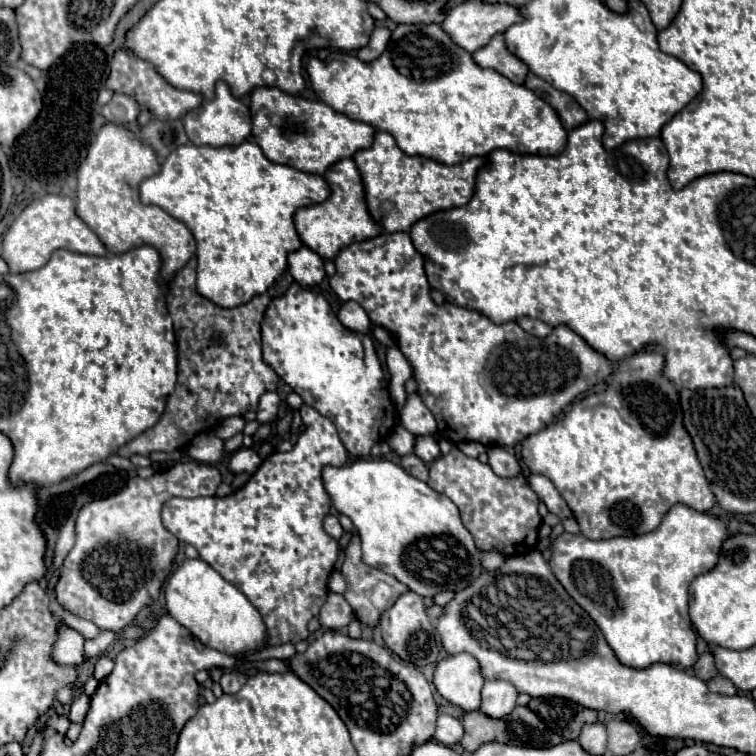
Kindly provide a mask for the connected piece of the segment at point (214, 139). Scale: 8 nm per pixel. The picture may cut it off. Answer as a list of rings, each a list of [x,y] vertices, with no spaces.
[[[224,81],[216,83],[216,99],[204,101],[198,109],[186,113],[182,121],[188,139],[196,145],[212,145],[212,147],[240,145],[252,137],[252,119],[248,115],[248,105],[242,99],[236,99]]]

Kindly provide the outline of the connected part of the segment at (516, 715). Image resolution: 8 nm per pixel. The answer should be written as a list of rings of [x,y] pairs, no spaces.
[[[520,705],[504,719],[492,719],[492,717],[484,715],[482,711],[468,711],[462,717],[462,727],[464,727],[464,737],[462,737],[460,745],[464,747],[466,753],[474,753],[480,745],[490,743],[490,741],[504,743],[504,745],[528,745],[528,747],[550,747],[550,745],[562,741],[556,733],[552,733],[538,719],[536,713],[532,713],[528,707],[520,707]]]

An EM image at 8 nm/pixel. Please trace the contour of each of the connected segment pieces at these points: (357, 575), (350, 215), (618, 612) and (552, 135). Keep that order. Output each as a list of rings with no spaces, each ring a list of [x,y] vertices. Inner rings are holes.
[[[354,535],[350,539],[350,545],[346,547],[346,559],[342,565],[342,575],[346,579],[346,593],[344,599],[348,599],[350,607],[354,609],[356,617],[370,627],[374,627],[380,619],[380,609],[372,603],[372,593],[378,585],[386,585],[390,589],[390,595],[386,597],[398,597],[408,591],[396,577],[380,571],[378,567],[370,567],[362,561],[360,551],[360,537]]]
[[[342,159],[336,165],[332,165],[328,169],[328,173],[324,175],[324,179],[328,181],[328,185],[332,189],[330,197],[324,203],[298,209],[294,215],[294,223],[296,223],[296,231],[302,239],[302,243],[306,247],[316,251],[322,259],[334,261],[336,255],[344,247],[348,247],[356,241],[372,239],[372,237],[380,235],[382,231],[380,231],[380,227],[376,227],[376,223],[372,223],[372,215],[368,215],[368,205],[364,203],[364,183],[360,179],[360,171],[356,171],[356,163],[352,163],[352,159]]]
[[[676,505],[668,511],[658,529],[638,537],[612,537],[592,541],[584,535],[562,533],[554,541],[550,567],[568,595],[572,595],[572,599],[602,629],[608,645],[624,665],[636,669],[644,669],[652,663],[680,663],[682,667],[692,667],[698,659],[698,653],[696,633],[688,617],[688,587],[698,575],[716,567],[716,559],[720,559],[720,547],[728,535],[730,531],[726,523],[718,517],[694,511],[686,505]]]
[[[436,23],[398,25],[392,31],[384,55],[372,63],[364,63],[352,53],[338,51],[330,53],[326,61],[310,57],[306,71],[322,103],[376,127],[376,131],[388,131],[406,155],[424,155],[444,165],[456,165],[470,157],[484,157],[494,149],[532,155],[560,155],[568,143],[568,133],[562,127],[558,113],[544,99],[540,99],[532,89],[512,83],[498,71],[480,67],[472,55],[462,47],[456,47],[450,35]],[[348,105],[356,105],[358,111],[346,111]]]

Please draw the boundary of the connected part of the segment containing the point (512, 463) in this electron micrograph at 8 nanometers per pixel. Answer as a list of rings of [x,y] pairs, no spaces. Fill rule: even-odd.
[[[492,447],[492,451],[488,453],[488,465],[500,477],[518,477],[522,471],[518,459],[502,447]]]

